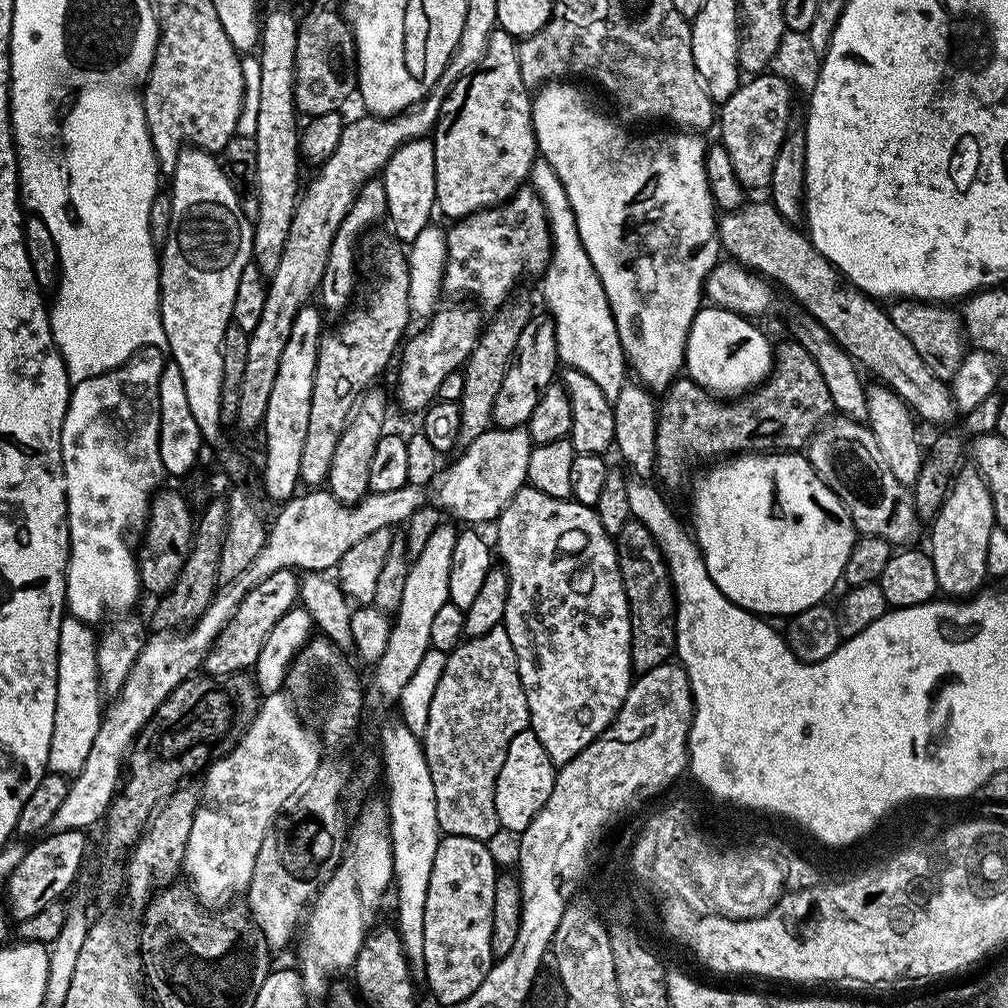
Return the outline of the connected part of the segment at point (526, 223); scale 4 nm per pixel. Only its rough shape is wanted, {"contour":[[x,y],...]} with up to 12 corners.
{"contour":[[532,187],[455,221],[443,291],[501,308],[552,254]]}

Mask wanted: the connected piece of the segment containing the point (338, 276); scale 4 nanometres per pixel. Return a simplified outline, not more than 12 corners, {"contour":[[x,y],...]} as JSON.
{"contour":[[383,179],[358,190],[326,258],[318,289],[325,313],[356,292],[356,247],[385,219]]}

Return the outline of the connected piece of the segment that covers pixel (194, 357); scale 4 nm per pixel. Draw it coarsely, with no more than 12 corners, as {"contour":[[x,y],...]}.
{"contour":[[181,148],[160,317],[201,441],[253,221],[221,161]]}

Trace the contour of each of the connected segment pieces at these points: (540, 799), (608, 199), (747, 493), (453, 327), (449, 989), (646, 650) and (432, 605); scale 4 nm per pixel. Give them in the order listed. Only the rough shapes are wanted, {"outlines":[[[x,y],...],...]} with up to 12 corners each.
{"outlines":[[[531,730],[514,734],[494,806],[506,833],[534,822],[557,765]],[[532,96],[631,375],[660,394],[722,256],[692,130]],[[749,452],[692,484],[714,586],[791,618],[858,533],[807,455]],[[468,306],[441,307],[398,352],[396,400],[423,413],[480,341]],[[445,835],[425,904],[424,980],[470,998],[494,963],[498,869]],[[650,530],[614,538],[632,671],[676,651],[676,595]],[[441,524],[409,563],[376,688],[399,701],[449,603],[457,529]]]}

